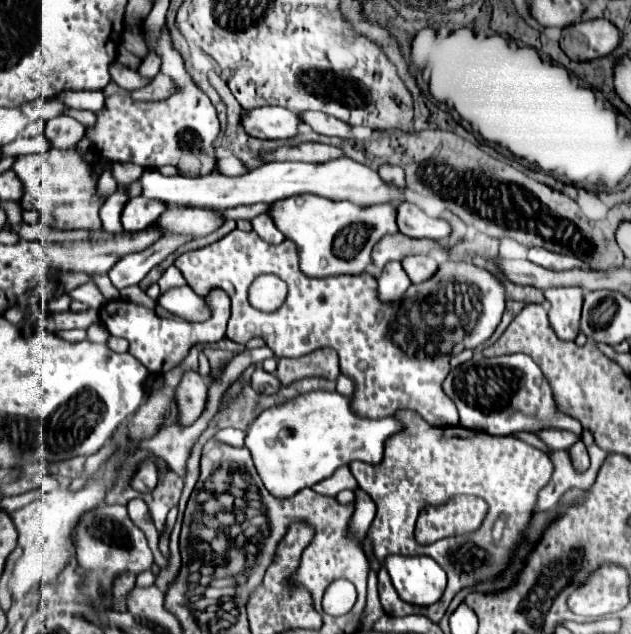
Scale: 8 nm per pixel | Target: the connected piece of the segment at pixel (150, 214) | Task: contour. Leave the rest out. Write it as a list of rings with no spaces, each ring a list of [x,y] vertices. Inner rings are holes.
[[[143,196],[131,198],[121,214],[121,222],[123,228],[127,232],[137,232],[147,228],[149,224],[153,224],[159,218],[159,212],[163,212],[163,208],[167,208],[165,204],[159,204],[157,200],[143,200]]]

